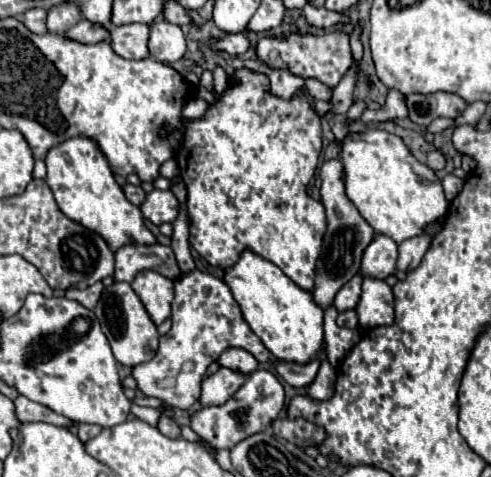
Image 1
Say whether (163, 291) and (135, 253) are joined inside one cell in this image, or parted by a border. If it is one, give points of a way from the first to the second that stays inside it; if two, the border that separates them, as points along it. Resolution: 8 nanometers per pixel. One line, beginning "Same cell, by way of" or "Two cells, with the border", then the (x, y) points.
Two cells, with the border (131, 283), (135, 280), (137, 274), (147, 270), (158, 272), (174, 281)

